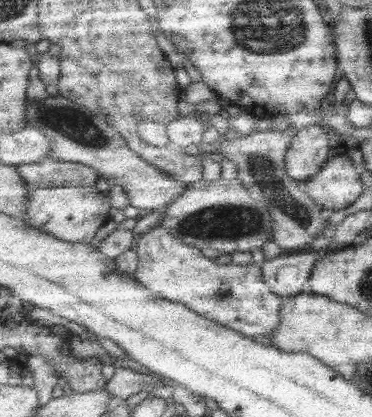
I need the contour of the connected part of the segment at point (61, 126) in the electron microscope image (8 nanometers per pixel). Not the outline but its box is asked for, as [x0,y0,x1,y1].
[28,97,188,212]

